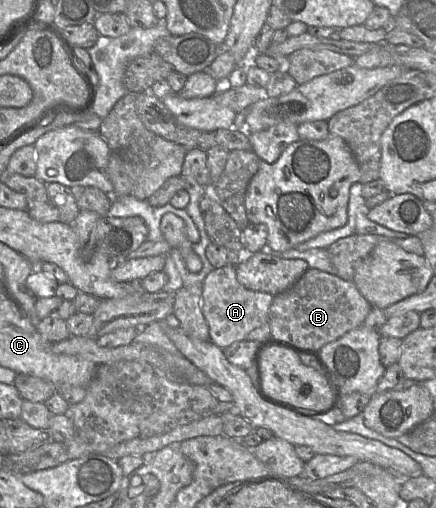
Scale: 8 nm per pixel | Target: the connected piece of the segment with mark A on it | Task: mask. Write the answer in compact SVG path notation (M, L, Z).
M226 265L211 271L203 281L201 308L208 323L210 340L224 349L234 342L247 340L254 329L269 322L269 310L274 295L254 291L242 285L236 275L236 267Z

